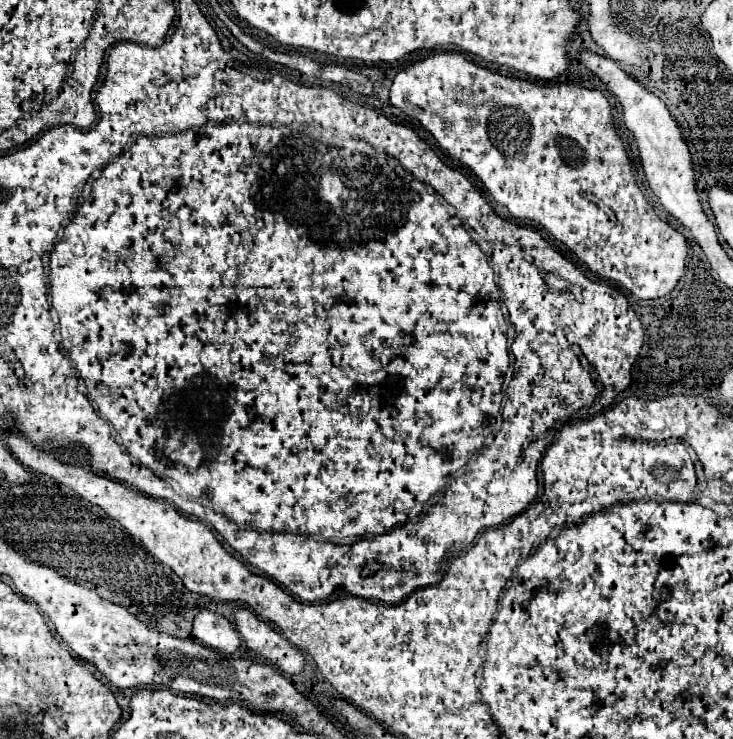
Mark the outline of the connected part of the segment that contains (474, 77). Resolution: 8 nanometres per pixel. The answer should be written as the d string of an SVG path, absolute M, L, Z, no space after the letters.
M442 52L400 70L389 98L394 108L416 118L450 156L464 162L514 218L542 224L592 272L622 284L640 300L662 298L678 284L684 274L686 238L660 220L640 192L624 142L612 126L610 104L600 90L572 84L532 84L474 66L458 52Z

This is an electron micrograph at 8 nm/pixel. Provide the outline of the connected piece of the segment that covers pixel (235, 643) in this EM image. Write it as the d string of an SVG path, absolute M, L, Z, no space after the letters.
M200 610L196 614L192 634L200 644L210 646L224 654L232 654L240 646L238 630L226 618L218 616L210 610Z

